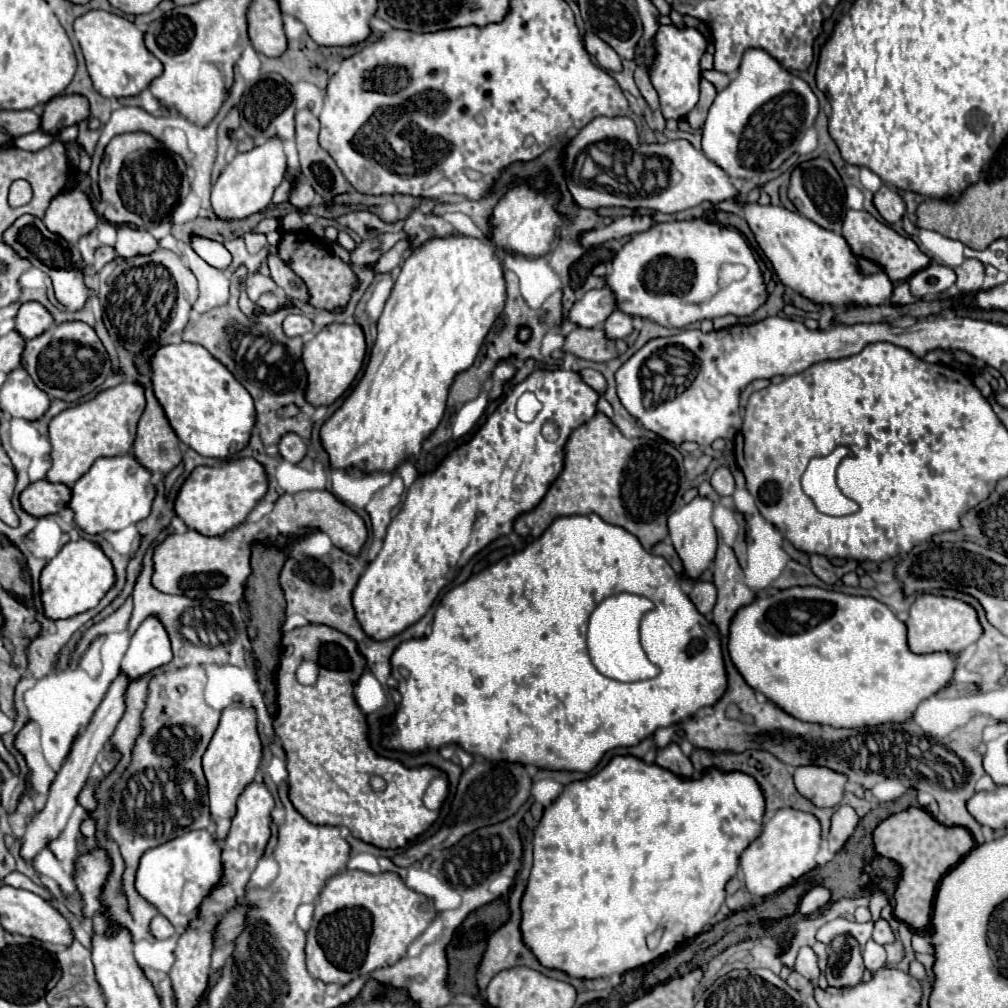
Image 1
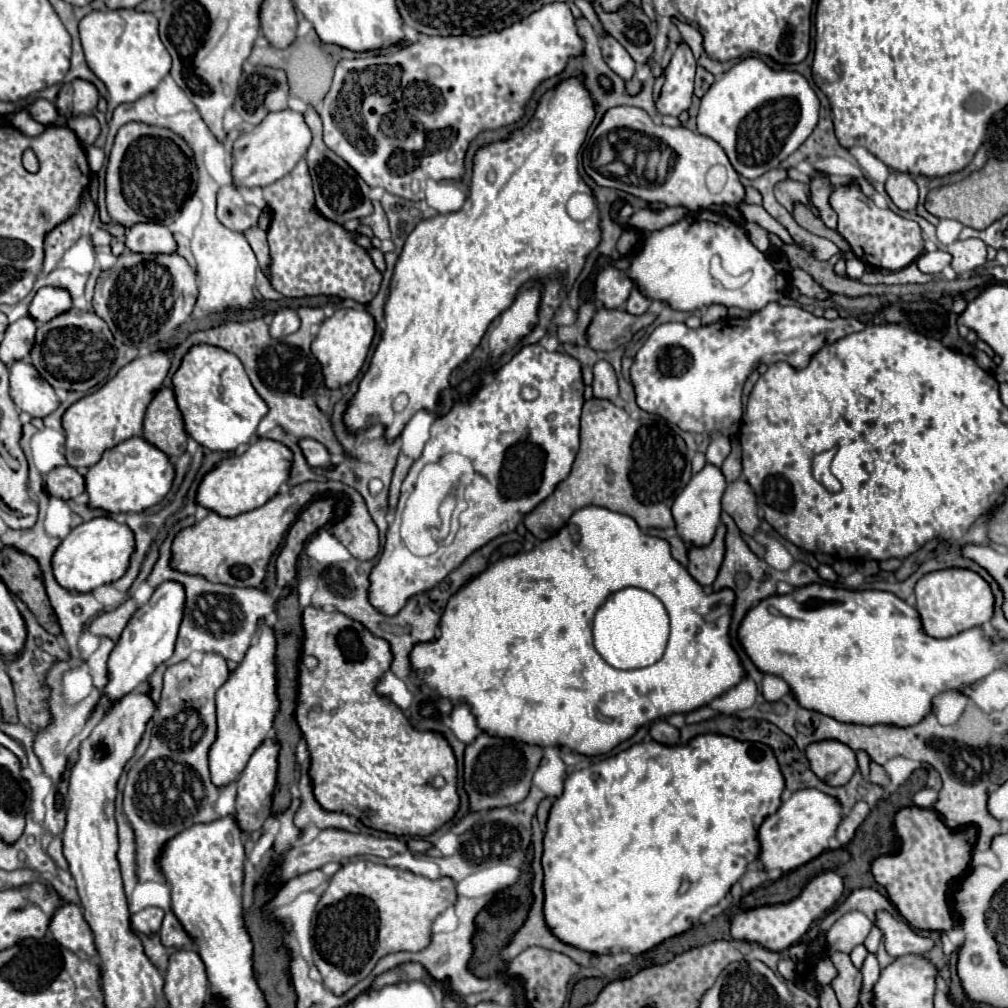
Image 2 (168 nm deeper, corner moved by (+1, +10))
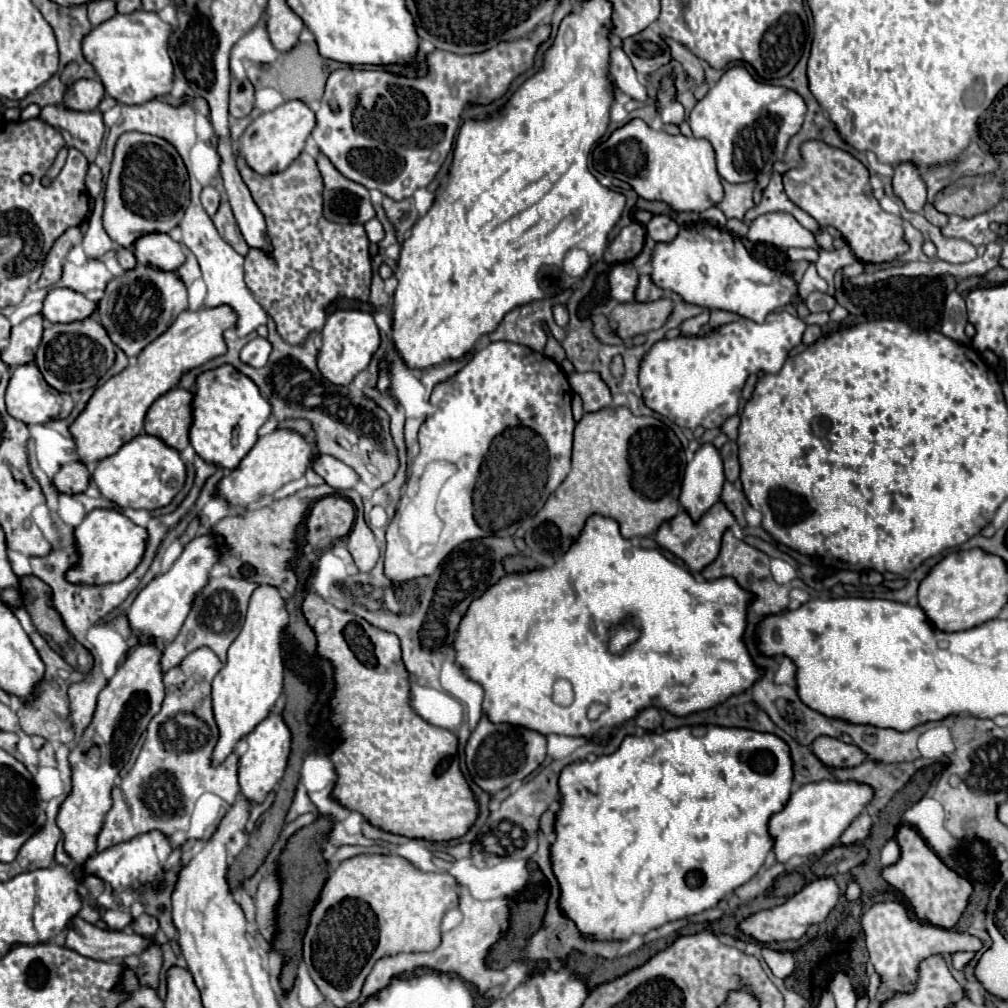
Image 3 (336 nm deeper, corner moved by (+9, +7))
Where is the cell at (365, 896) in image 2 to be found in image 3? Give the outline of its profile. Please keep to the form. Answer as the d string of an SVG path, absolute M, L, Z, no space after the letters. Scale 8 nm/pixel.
M357 855L331 873L303 937L303 961L327 1001L345 1007L361 993L373 963L387 955L433 951L441 941L441 917L457 907L457 881L445 873L421 873L399 855Z

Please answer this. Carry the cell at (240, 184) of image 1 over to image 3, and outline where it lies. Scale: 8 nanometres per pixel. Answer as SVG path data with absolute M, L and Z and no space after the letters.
M287 101L287 105L281 105L269 113L261 113L257 119L251 121L251 125L243 131L239 139L239 157L247 161L247 165L259 173L259 175L273 175L291 165L295 157L305 147L307 135L315 127L315 115L313 111L301 103L301 101Z

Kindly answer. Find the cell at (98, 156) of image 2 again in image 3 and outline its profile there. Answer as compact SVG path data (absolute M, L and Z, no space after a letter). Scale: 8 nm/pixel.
M89 163L85 185L87 185L87 191L91 197L97 197L101 193L101 169L95 163Z

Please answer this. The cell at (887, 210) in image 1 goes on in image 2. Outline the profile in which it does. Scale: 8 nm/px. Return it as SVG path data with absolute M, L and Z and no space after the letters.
M893 170L887 178L887 194L891 196L891 200L901 208L901 210L915 210L917 202L919 202L919 188L913 180L911 174L907 172L897 172Z

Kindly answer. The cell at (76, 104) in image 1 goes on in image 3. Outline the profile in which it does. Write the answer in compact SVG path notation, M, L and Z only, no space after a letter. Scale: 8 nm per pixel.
M79 79L67 87L63 105L73 111L93 111L105 95L103 85L95 79Z

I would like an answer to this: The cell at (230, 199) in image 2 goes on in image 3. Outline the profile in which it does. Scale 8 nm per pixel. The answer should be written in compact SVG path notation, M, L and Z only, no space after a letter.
M203 187L203 193L201 193L201 203L203 203L203 209L207 211L209 217L213 217L221 205L223 197L221 193L215 189L215 187Z

